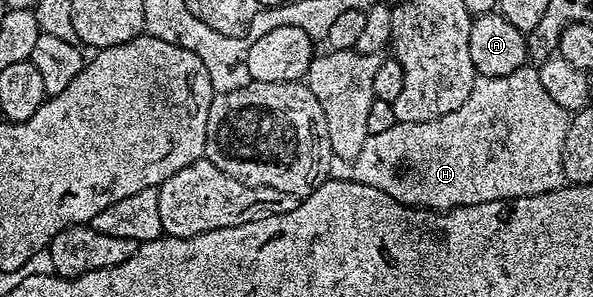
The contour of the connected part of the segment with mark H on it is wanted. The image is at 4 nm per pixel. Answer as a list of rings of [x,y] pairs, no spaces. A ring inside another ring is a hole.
[[[525,64],[518,72],[510,72],[510,76],[494,76],[493,78],[476,77],[474,88],[470,88],[470,97],[462,108],[454,108],[454,112],[446,112],[446,116],[438,116],[434,120],[425,122],[397,122],[394,128],[387,132],[369,134],[366,144],[362,144],[362,152],[354,156],[354,160],[342,160],[342,156],[332,156],[330,160],[329,179],[337,182],[357,182],[366,184],[370,188],[378,188],[386,192],[394,200],[398,200],[409,208],[423,208],[443,212],[452,210],[455,206],[473,206],[474,204],[486,204],[494,200],[506,200],[507,198],[529,198],[545,194],[551,190],[558,190],[565,185],[562,172],[562,144],[566,144],[566,132],[570,114],[563,106],[559,106],[548,91],[548,87],[540,82],[538,69]]]

